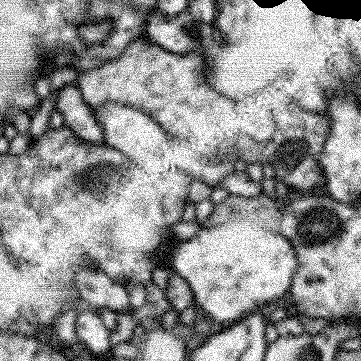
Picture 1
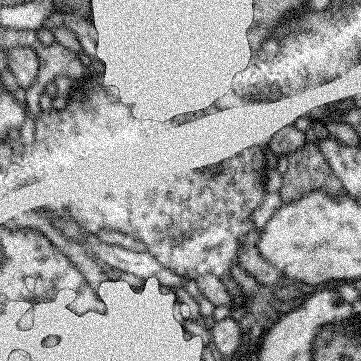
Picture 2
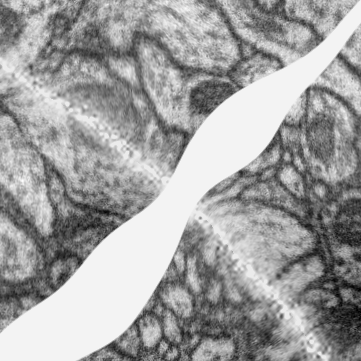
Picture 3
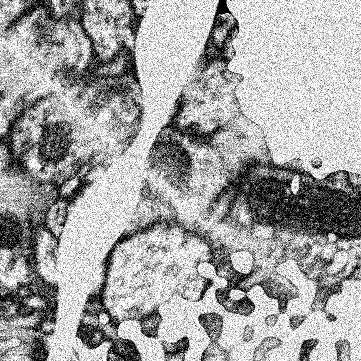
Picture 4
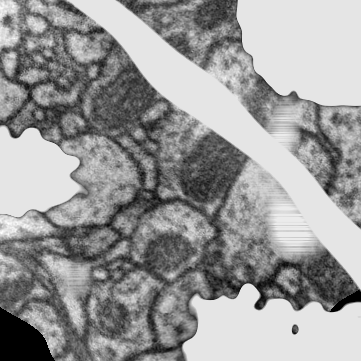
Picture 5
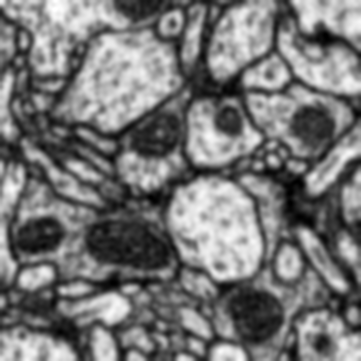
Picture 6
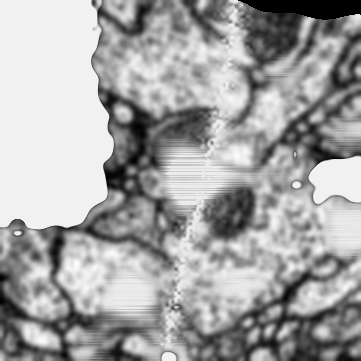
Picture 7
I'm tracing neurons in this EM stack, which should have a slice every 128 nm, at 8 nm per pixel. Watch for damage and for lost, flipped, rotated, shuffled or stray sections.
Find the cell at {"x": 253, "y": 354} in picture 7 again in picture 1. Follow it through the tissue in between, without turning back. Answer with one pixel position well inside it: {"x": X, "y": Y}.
{"x": 90, "y": 329}

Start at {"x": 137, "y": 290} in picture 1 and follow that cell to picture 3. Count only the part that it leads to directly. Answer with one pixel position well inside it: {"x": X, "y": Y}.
{"x": 179, "y": 258}

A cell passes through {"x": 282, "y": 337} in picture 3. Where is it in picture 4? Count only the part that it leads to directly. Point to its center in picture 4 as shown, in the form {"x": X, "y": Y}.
{"x": 52, "y": 268}

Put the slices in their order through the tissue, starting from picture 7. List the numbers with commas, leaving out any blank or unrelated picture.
7, 2, 1, 3, 4, 5, 6

